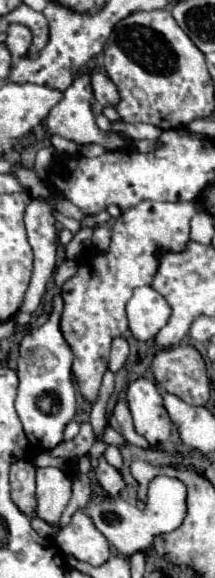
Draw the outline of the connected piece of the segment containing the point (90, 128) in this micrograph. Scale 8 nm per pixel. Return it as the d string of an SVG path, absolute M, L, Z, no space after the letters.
M83 73L79 75L73 85L63 93L63 99L61 103L57 103L51 111L49 111L49 117L47 117L47 129L51 135L59 135L63 139L69 139L69 141L75 141L79 145L87 145L87 143L97 143L101 147L105 147L107 151L125 151L127 145L131 143L129 139L123 139L121 135L117 135L115 131L101 131L97 125L95 125L95 117L93 117L93 111L91 111L91 85L89 85L89 75Z

